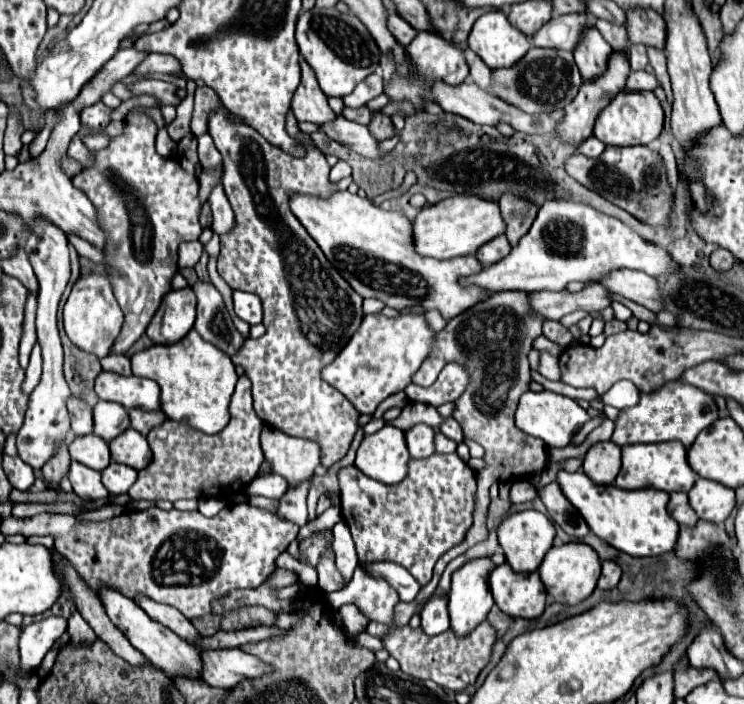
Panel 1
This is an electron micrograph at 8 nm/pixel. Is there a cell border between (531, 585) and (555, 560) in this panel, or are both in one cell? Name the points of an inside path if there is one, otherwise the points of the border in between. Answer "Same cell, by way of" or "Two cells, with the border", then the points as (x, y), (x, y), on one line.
Two cells, with the border (537, 572), (539, 573), (540, 579), (542, 580), (544, 587), (546, 588), (546, 593), (549, 601)

